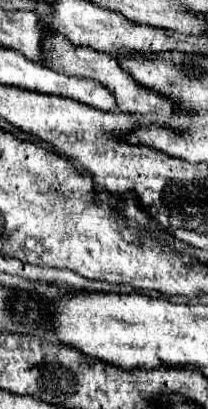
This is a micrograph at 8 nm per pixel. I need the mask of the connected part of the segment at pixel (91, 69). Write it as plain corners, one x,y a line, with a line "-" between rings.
50,36
46,42
46,64
48,68
54,68
66,76
82,76
82,78
92,78
98,80
102,84
106,84
106,88
110,88
118,100
118,110
126,112
126,114
138,114
138,116
146,116
148,120
162,124
164,120
168,120
174,110
178,108
176,100
172,100
170,96
158,94
150,88
140,86
128,72
124,72
118,64
118,60
114,60
112,56
106,56
104,52
98,52
94,48
78,48
74,44
70,44
70,40
66,40
66,36

